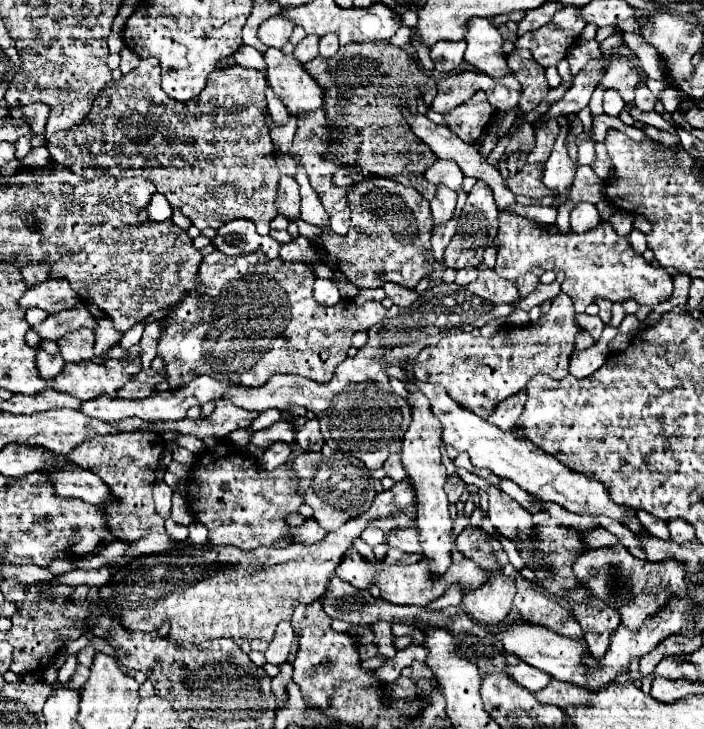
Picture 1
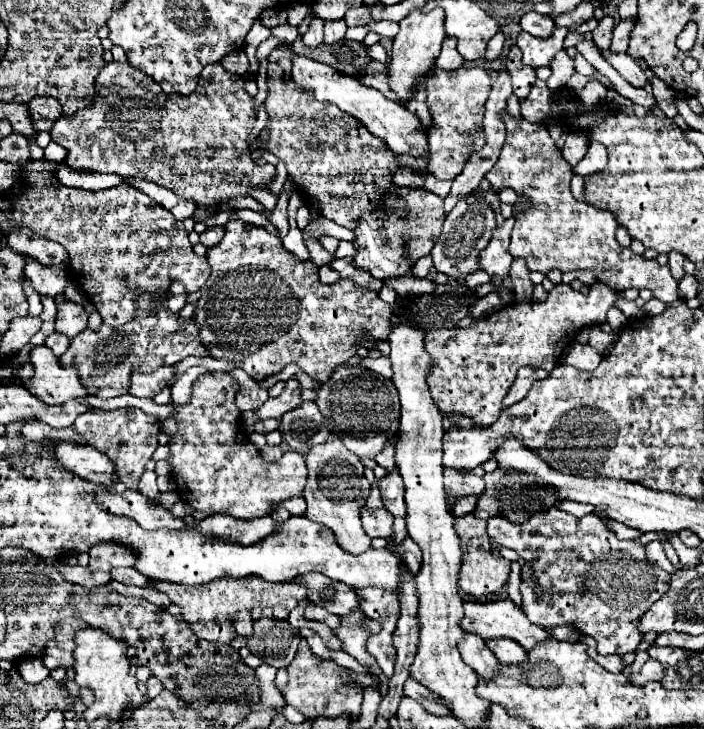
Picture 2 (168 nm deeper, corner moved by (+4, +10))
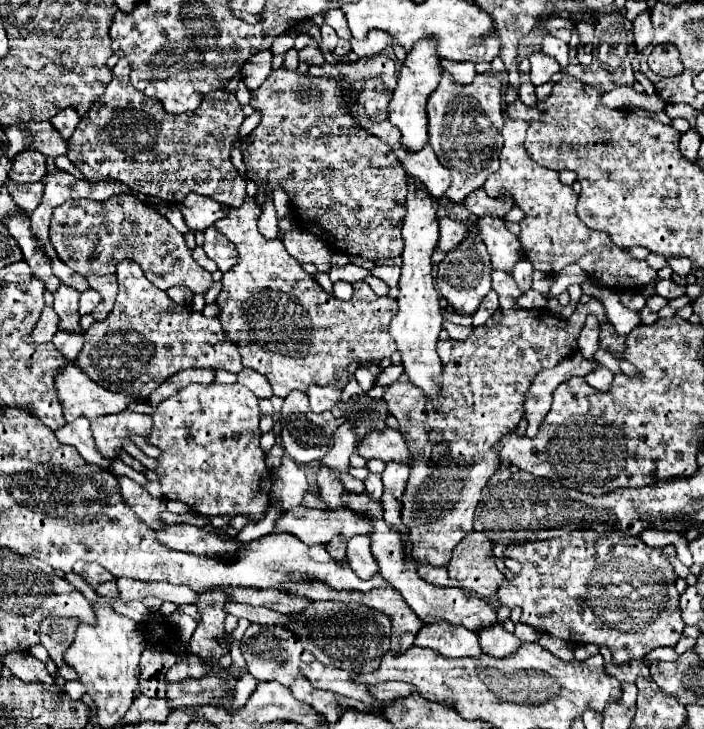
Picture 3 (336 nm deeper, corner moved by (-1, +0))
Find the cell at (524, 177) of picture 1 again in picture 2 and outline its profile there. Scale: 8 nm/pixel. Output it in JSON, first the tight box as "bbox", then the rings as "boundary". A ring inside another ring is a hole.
{"bbox":[488,113,678,303],"boundary":[[[504,113],[504,123],[508,129],[506,143],[500,151],[496,165],[488,171],[488,181],[496,191],[512,187],[516,193],[524,193],[532,199],[530,209],[516,215],[512,229],[510,255],[528,261],[532,271],[546,273],[548,269],[560,269],[562,273],[588,269],[594,277],[608,285],[612,291],[620,293],[628,287],[648,287],[656,299],[672,303],[678,299],[678,281],[670,275],[668,265],[660,265],[656,259],[644,259],[632,253],[630,247],[620,247],[614,237],[618,227],[616,217],[604,209],[596,209],[588,203],[580,203],[570,193],[572,167],[556,149],[548,135],[546,125],[518,121]]]}

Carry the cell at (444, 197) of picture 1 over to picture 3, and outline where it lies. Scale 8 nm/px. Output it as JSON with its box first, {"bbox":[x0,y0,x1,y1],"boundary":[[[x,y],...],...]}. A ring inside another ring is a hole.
{"bbox":[427,73,505,203],"boundary":[[[445,73],[427,101],[427,115],[429,145],[453,177],[447,197],[453,203],[461,203],[471,191],[481,189],[487,177],[499,167],[501,127],[505,123],[501,109],[501,83],[495,75],[477,75],[473,83],[461,85]]]}

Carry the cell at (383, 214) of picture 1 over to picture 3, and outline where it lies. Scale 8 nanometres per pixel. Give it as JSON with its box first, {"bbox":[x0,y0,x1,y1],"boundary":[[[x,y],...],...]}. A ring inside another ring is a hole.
{"bbox":[439,217,467,253],"boundary":[[[441,217],[439,219],[439,227],[441,227],[441,237],[439,237],[439,249],[449,253],[453,249],[457,249],[457,243],[461,243],[467,235],[467,225],[453,221],[449,217]]]}

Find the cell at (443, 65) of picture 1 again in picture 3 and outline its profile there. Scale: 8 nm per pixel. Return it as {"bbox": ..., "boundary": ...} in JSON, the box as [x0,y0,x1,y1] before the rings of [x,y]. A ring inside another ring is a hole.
{"bbox":[441,59,477,83],"boundary":[[[443,59],[443,61],[441,61],[441,67],[447,69],[457,83],[471,83],[473,77],[477,75],[473,63],[453,63],[453,61]]]}

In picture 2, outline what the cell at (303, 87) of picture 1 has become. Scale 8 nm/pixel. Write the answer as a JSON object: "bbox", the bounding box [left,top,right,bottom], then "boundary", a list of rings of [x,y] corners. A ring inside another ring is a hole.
{"bbox":[282,43,428,157],"boundary":[[[282,43],[282,49],[286,49],[290,53],[292,81],[300,89],[304,89],[306,93],[314,93],[314,97],[318,101],[328,101],[328,103],[338,105],[348,115],[356,117],[372,135],[376,135],[384,143],[388,143],[388,147],[392,151],[396,151],[396,153],[408,153],[412,157],[422,157],[424,153],[428,153],[426,131],[422,129],[418,117],[414,113],[410,113],[404,105],[386,99],[380,91],[362,85],[360,79],[356,79],[356,77],[348,77],[348,75],[332,69],[330,65],[324,65],[320,61],[312,61],[312,59],[308,59],[304,55],[296,55],[292,51],[292,47],[286,45],[286,43]]]}

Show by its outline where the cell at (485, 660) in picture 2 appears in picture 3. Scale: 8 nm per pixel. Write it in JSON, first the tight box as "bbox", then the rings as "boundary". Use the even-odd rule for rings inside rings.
{"bbox":[415,621,483,658],"boundary":[[[445,621],[423,625],[417,633],[415,645],[435,649],[449,658],[479,657],[483,653],[479,647],[479,637],[473,635],[473,631],[465,631],[465,627],[449,627]]]}

